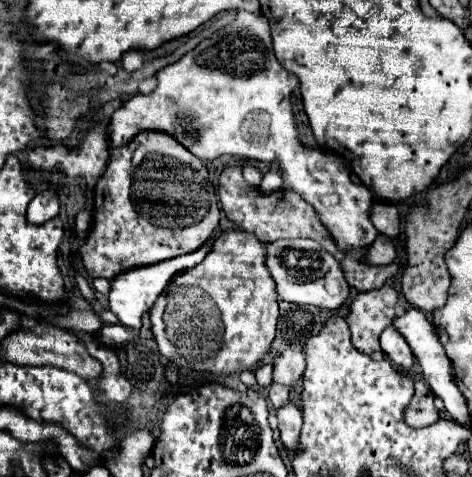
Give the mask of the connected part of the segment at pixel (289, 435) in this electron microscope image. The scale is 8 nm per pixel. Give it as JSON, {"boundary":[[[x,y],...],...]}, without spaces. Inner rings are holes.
{"boundary":[[[288,400],[282,408],[276,410],[276,416],[278,416],[280,438],[286,444],[288,452],[294,454],[294,448],[298,446],[300,428],[302,428],[302,410],[292,400]]]}

